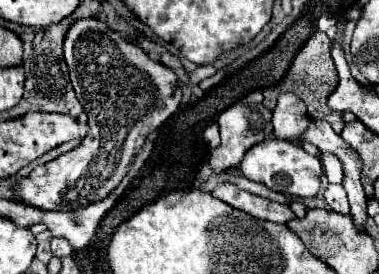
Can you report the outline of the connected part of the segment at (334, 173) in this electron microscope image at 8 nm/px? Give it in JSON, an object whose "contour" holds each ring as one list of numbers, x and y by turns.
{"contour":[[323,154,321,162,323,162,323,168,325,168,325,174,327,174,329,182,331,184,341,184,343,168,341,168,339,158,335,158,335,154]]}

